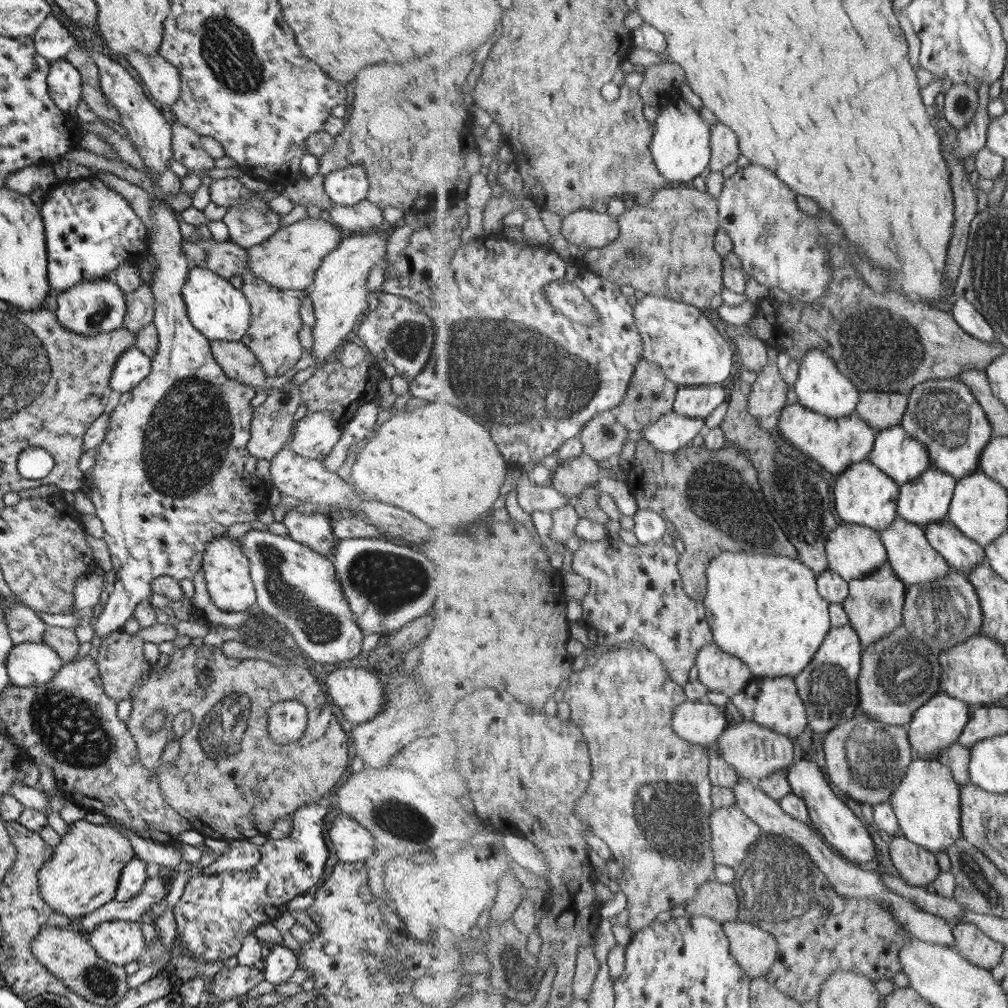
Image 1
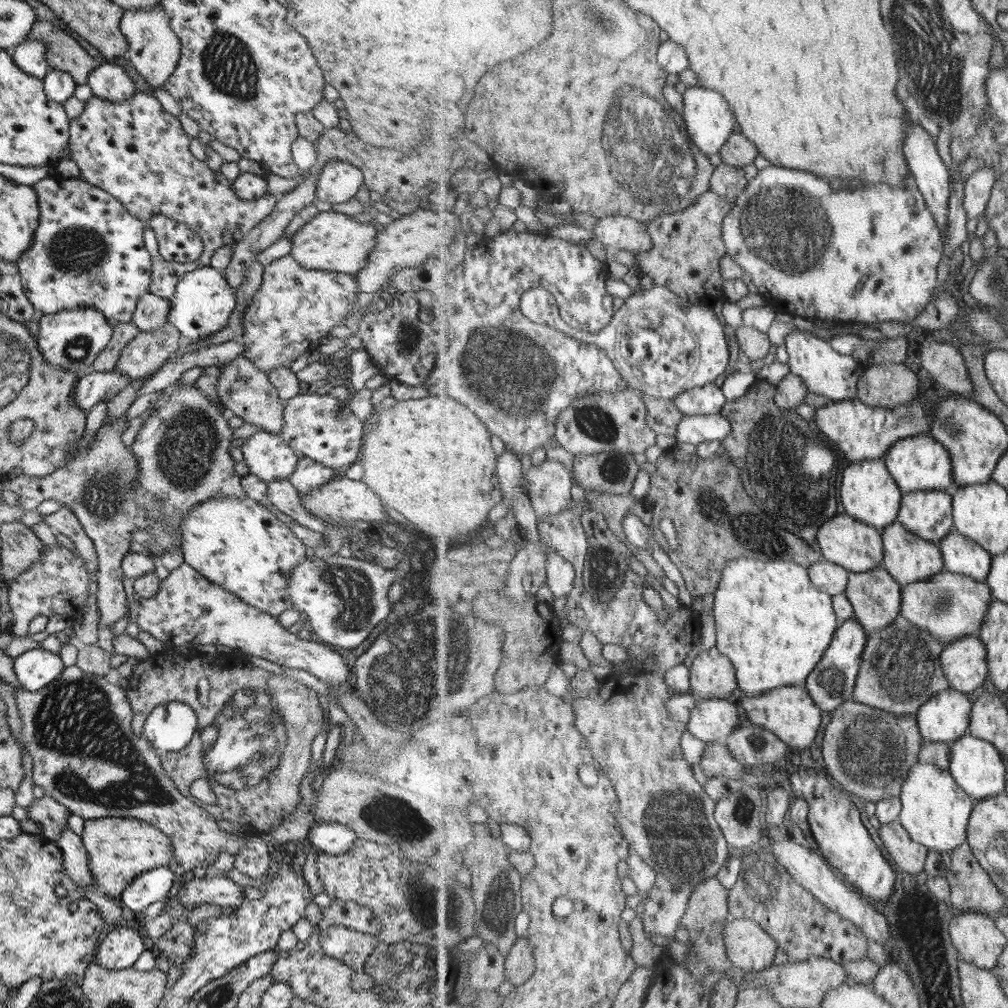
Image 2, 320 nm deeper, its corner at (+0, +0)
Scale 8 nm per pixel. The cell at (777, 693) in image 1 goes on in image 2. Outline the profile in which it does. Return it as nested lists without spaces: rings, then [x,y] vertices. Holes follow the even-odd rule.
[[[806,686],[774,688],[761,696],[748,696],[746,692],[742,693],[739,705],[752,723],[768,728],[792,747],[812,748],[815,736],[821,728],[822,708],[816,703]]]

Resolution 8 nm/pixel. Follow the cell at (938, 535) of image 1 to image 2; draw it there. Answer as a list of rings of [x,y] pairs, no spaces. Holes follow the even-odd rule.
[[[954,528],[939,544],[944,553],[945,570],[987,582],[992,571],[993,554],[977,541]]]

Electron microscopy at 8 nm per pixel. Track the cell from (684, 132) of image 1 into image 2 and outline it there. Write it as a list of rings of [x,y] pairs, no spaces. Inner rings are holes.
[[[701,86],[687,89],[684,96],[684,119],[689,125],[689,134],[697,148],[705,155],[720,153],[735,132],[736,112],[732,104],[716,90]]]

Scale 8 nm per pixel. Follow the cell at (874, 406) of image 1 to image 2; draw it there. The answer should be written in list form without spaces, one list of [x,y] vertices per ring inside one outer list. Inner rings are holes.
[[[891,364],[866,368],[858,384],[857,397],[871,408],[897,408],[918,398],[919,376],[905,364]]]

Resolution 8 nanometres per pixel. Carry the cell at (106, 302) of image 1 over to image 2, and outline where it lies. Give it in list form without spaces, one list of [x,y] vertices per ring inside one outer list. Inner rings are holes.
[[[74,308],[43,314],[37,324],[36,348],[39,349],[43,361],[49,364],[49,367],[69,370],[77,379],[87,374],[87,368],[92,365],[97,354],[107,346],[112,335],[112,326],[94,308]]]

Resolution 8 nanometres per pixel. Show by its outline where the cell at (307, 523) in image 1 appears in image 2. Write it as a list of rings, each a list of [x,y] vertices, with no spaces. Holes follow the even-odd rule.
[[[301,456],[295,463],[288,482],[295,488],[297,496],[303,498],[307,492],[323,486],[332,479],[333,469],[324,467],[308,456]]]

